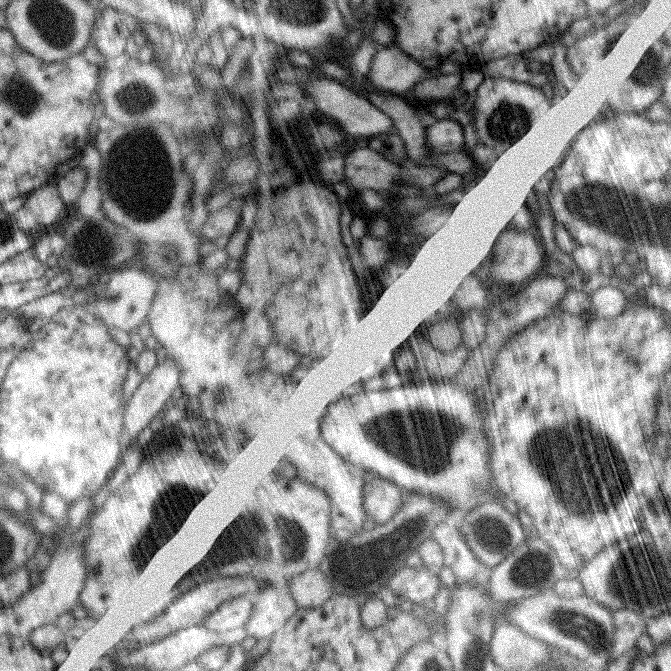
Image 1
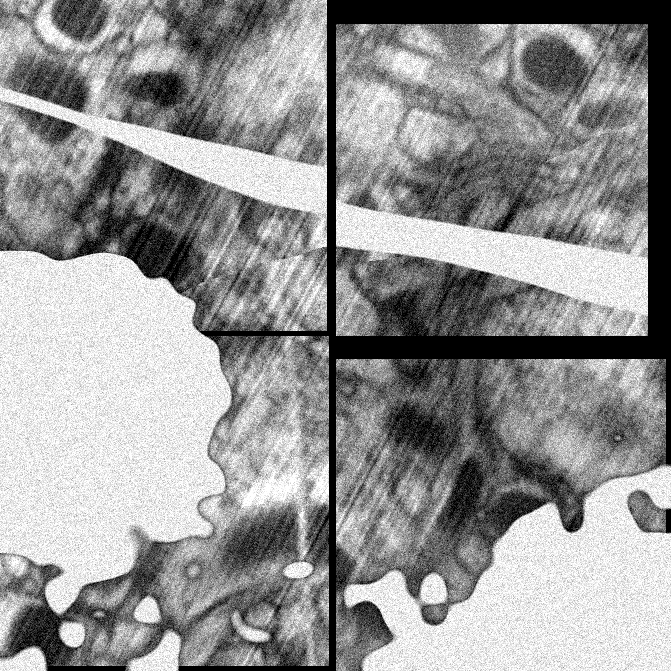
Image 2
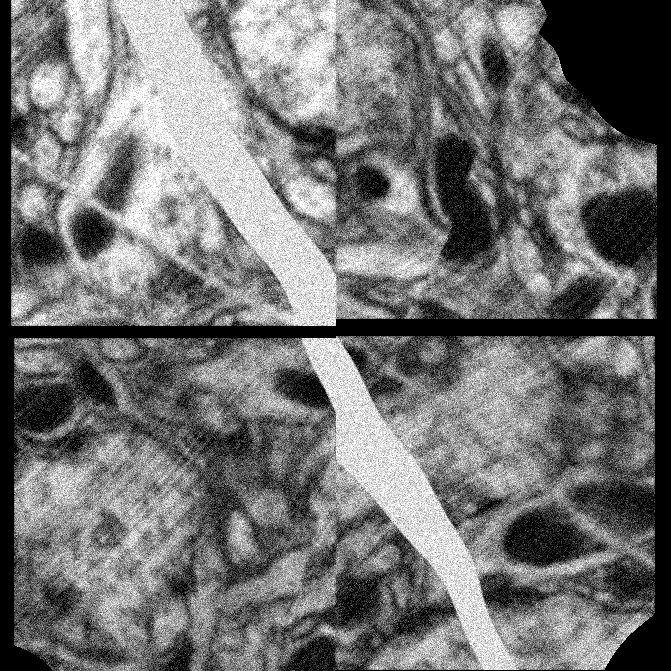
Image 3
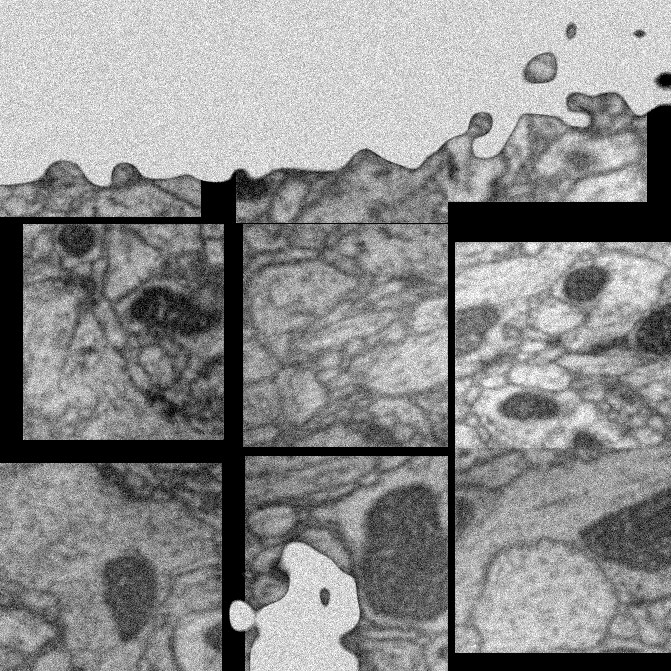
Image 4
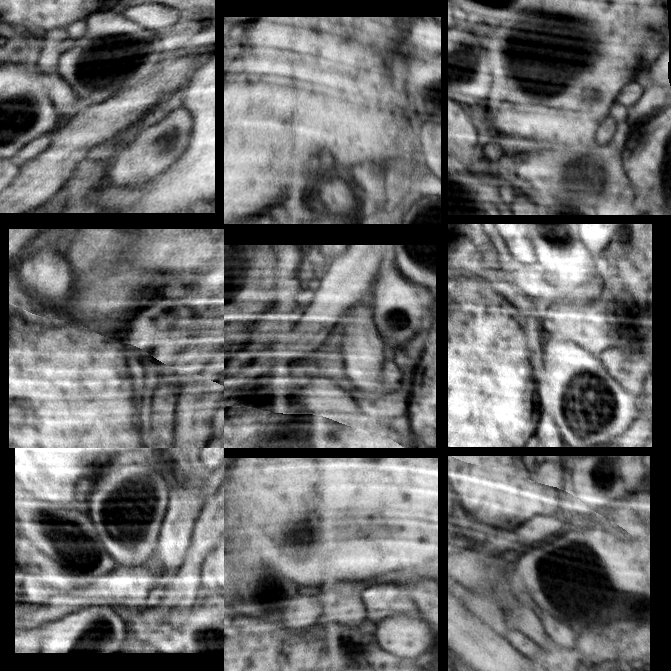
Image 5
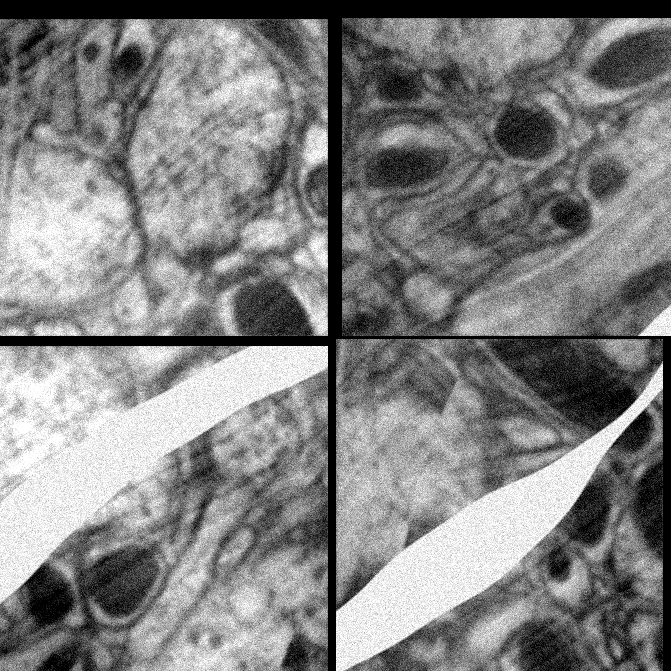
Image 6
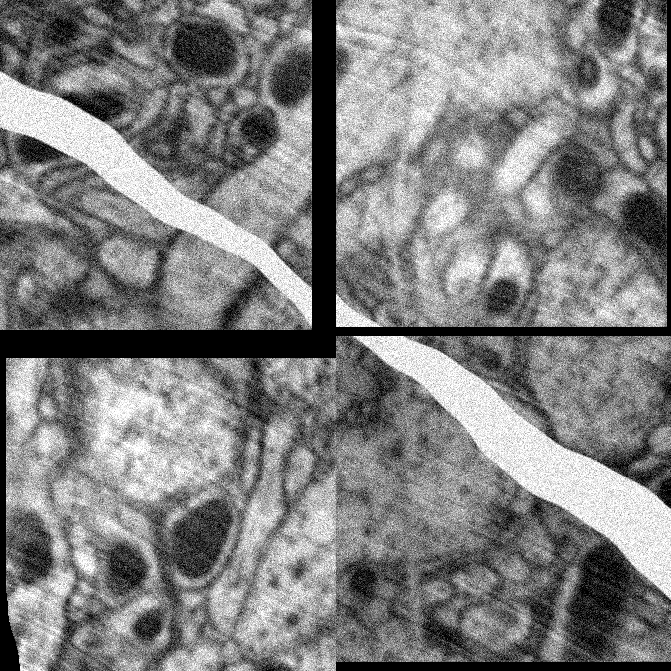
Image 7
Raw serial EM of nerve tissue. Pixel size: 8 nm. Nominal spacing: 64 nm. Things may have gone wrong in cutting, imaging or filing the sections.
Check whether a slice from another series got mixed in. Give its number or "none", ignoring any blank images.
4

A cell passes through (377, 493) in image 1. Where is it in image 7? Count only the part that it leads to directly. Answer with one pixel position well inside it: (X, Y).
(299, 469)

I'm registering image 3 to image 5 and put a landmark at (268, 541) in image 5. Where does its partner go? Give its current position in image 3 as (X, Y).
(81, 260)

